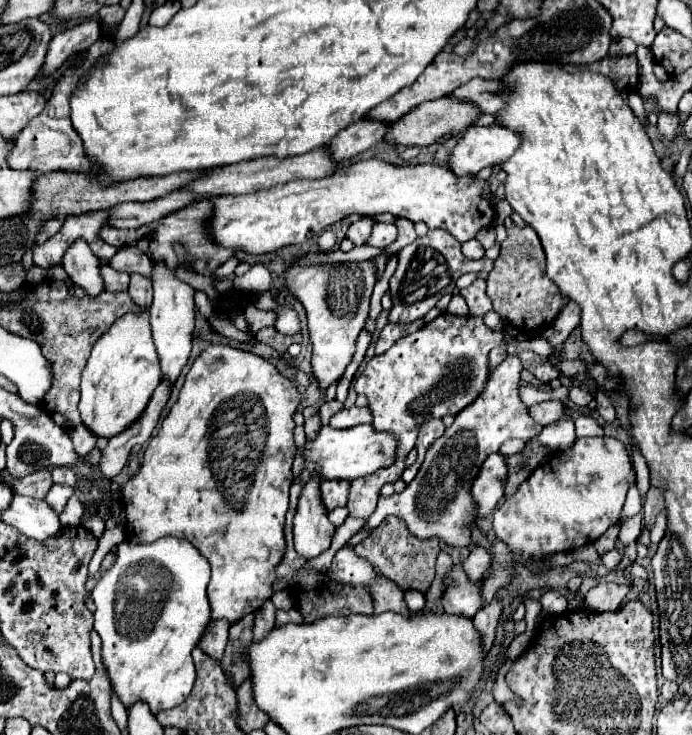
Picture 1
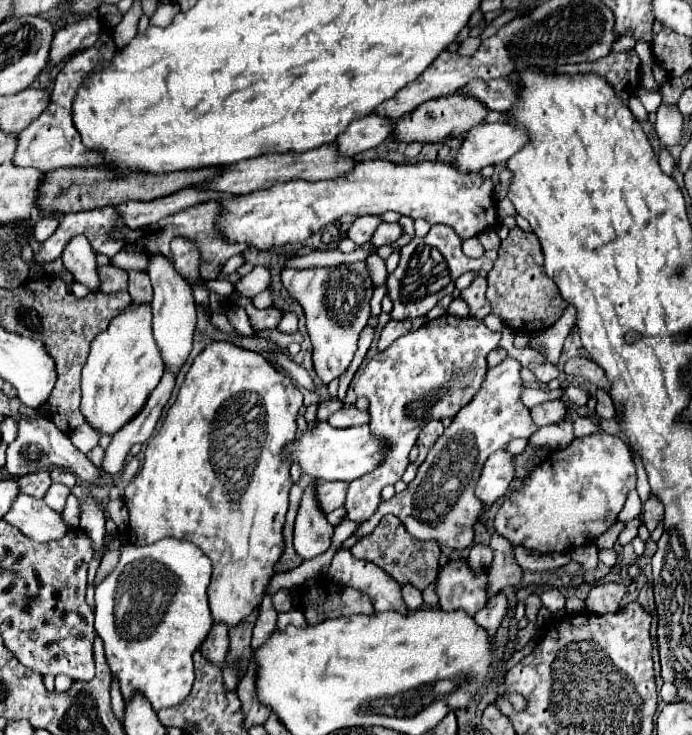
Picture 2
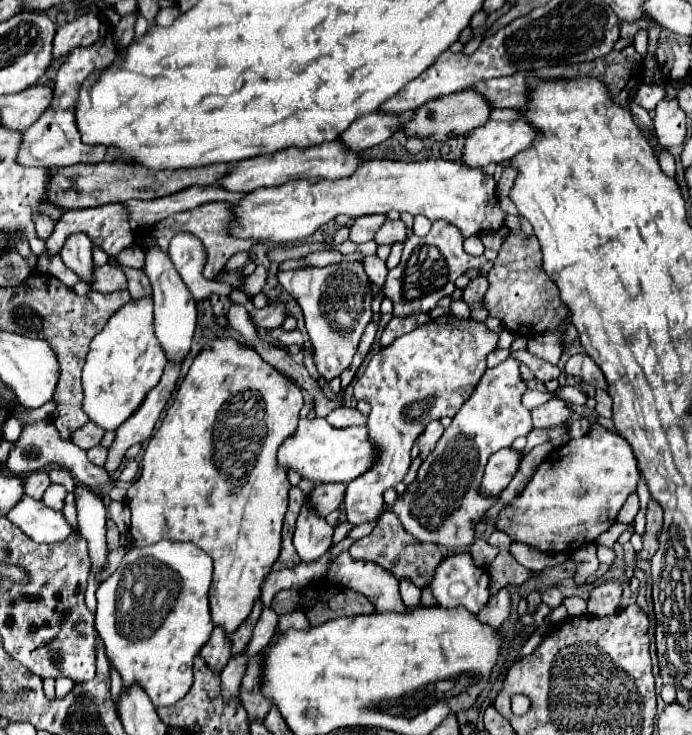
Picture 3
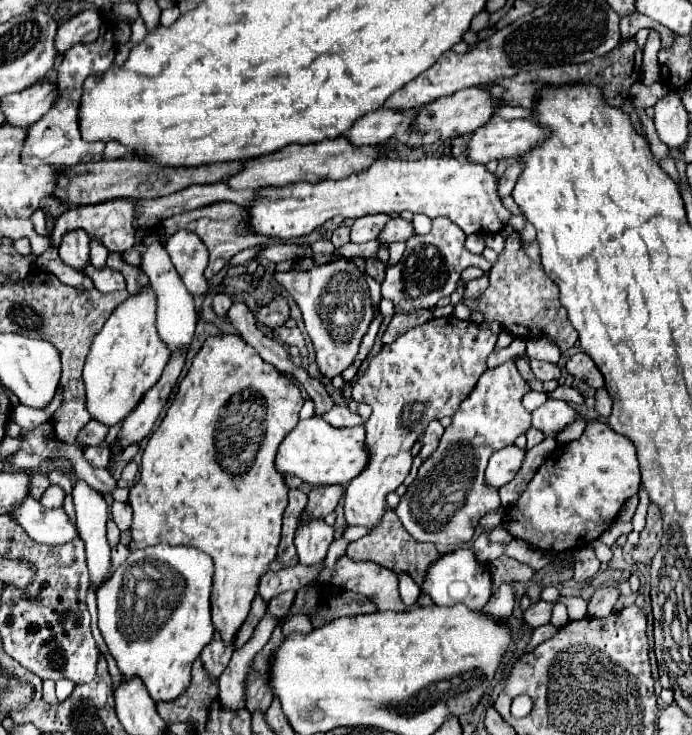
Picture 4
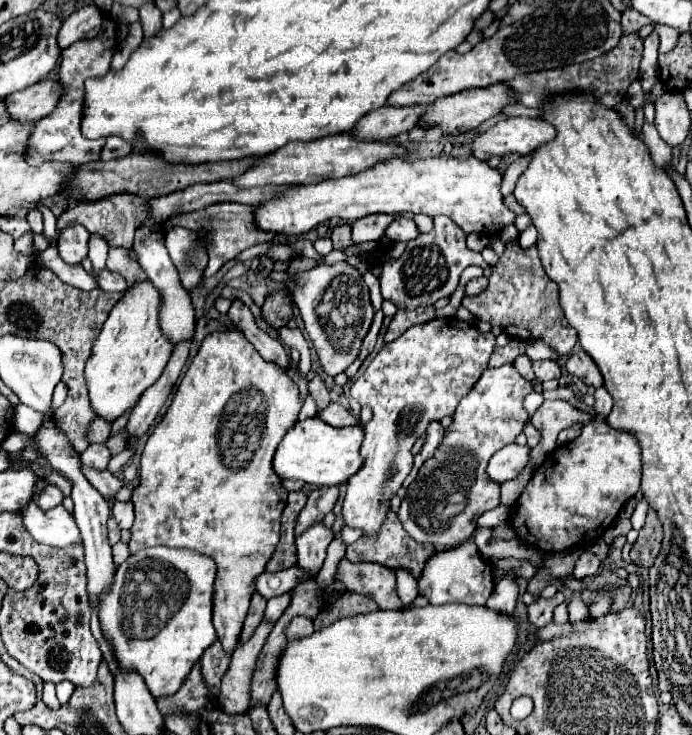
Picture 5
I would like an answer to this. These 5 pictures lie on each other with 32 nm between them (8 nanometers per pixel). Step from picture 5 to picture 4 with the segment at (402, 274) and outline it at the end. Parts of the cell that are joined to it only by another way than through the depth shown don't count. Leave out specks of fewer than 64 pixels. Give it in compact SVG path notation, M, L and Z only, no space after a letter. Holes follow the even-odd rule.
M434 218L430 234L412 236L406 242L406 252L398 264L386 264L386 276L382 282L382 298L394 302L396 312L412 312L418 308L434 308L436 302L444 296L450 296L460 280L462 270L468 266L478 266L482 270L490 270L492 264L484 260L480 254L472 254L464 246L466 234L454 226L448 218Z

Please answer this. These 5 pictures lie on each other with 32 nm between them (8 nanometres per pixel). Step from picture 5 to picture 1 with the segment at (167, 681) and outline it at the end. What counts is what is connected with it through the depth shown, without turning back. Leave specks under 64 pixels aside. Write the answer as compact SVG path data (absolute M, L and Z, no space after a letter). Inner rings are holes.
M166 536L152 544L122 542L118 546L116 564L100 578L92 590L92 600L96 604L94 630L102 638L102 660L108 668L112 686L126 708L144 700L150 704L150 710L158 714L160 710L182 704L190 694L194 684L194 662L190 654L212 620L206 598L208 582L210 564L198 554L198 548L186 540Z

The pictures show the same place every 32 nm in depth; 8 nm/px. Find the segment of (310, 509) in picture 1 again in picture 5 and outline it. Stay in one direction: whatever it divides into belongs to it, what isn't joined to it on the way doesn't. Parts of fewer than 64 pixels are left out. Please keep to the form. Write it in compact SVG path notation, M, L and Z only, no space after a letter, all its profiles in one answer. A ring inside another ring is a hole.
M314 524L310 526L302 538L296 540L296 548L298 548L298 566L302 570L306 570L308 574L316 576L322 568L322 562L326 558L326 548L332 542L334 534L330 528L326 528L324 524Z

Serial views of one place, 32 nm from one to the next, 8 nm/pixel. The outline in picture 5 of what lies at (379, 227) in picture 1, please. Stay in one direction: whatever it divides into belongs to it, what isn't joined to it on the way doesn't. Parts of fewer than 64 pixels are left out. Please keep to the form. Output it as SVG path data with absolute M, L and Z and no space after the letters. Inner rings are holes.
M396 218L388 230L386 230L386 236L392 240L392 242L410 242L418 236L418 226L414 224L414 220L406 220L406 218Z

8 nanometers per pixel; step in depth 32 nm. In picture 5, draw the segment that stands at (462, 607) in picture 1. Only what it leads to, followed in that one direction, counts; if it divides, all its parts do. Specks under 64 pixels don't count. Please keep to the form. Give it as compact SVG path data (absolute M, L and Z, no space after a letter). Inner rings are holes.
M472 538L462 542L456 548L434 552L434 558L428 558L420 578L418 578L418 594L426 596L430 604L444 602L464 602L464 604L486 604L494 590L492 564L478 554L478 546Z

